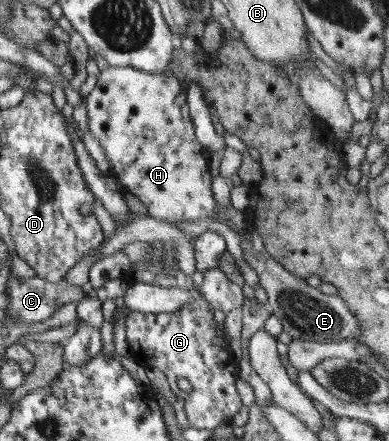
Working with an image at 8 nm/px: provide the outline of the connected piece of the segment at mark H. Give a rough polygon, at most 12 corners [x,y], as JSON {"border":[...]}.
{"border":[[110,67],[86,98],[155,219],[219,212],[173,74]]}

